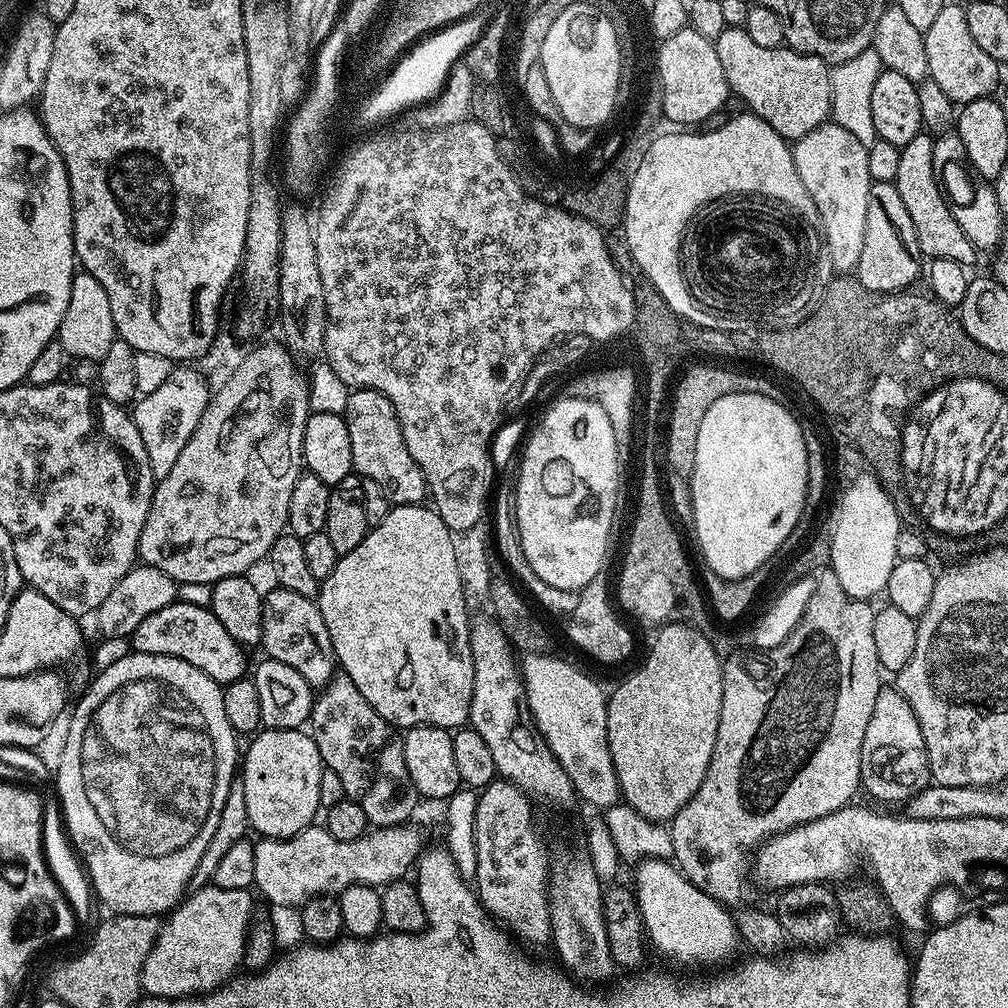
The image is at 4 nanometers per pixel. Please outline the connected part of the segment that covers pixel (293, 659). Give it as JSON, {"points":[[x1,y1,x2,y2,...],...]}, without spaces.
{"points":[[273,587,262,597,262,634,259,647,264,648,263,655,269,660,286,662,286,666,294,666,302,678,313,686,323,686,334,674,334,657,330,634,326,630,326,622,322,622,320,605,311,596,294,594,289,588]]}

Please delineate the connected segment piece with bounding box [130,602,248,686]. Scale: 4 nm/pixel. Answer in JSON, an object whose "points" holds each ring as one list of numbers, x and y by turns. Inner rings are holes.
{"points":[[173,602,162,610,150,614,132,631,130,644,135,651,149,652,159,656,182,658,190,666,198,666,202,674,214,678,221,686,227,686,236,680,245,679,248,668,248,656,245,645,239,643,226,632,226,626,214,618,211,607,200,604,180,604]]}

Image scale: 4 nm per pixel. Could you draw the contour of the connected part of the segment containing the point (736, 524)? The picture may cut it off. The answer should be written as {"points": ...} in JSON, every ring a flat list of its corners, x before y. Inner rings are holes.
{"points":[[735,392,726,394,710,406,708,416,702,418,702,426,698,430,698,442,694,454,694,518,700,528,700,540,706,553,704,563,722,578,740,579,759,573,764,563,783,546,788,540,788,535,796,528,796,523,801,523,802,514,807,498,807,450,803,440,801,421,797,419,789,408,785,408,779,400,766,398,762,394,750,394,749,392]]}

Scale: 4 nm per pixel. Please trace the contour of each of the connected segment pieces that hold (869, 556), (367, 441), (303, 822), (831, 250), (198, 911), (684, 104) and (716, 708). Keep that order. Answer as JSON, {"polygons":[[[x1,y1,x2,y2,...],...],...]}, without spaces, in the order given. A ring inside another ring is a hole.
{"polygons":[[[875,475,860,476,844,492,840,500,840,513,832,528,832,561,830,571,838,574,842,590,859,600,872,598,875,592,883,593,888,587,890,570,898,559,896,547,902,527,900,516,883,484]],[[369,388,352,390,343,417,350,430,350,454,355,475,378,482,389,505,421,503,426,496,424,475,410,450,406,450,406,438,402,438,402,426,390,401]],[[269,728,251,737,252,745,242,756,242,783,246,794,246,814,253,833,261,832,261,837,269,840,289,840,313,823,316,812,321,811,318,798,318,782,322,771,322,761,318,746,307,731,295,728]],[[825,122,795,141,791,149,798,178,802,178,802,186,806,186,820,215,822,244,831,271,836,271,836,274,855,273,862,254,862,238,866,238,866,198,870,198,873,183,866,166,868,145,858,142,858,138,842,130,842,126]],[[205,886,181,900,161,923,156,941,144,959,140,970,141,989,148,996,175,998,203,993,229,977,244,958,250,923,249,895,246,888,225,890]],[[683,28,674,38,666,38,664,44,659,47,656,55,657,66,660,68,661,90,664,91,663,119,673,120,676,126,700,126,703,120,708,120,727,100,730,100,730,89,726,82,726,74,722,70,722,62,718,62,718,50,715,43,702,34,698,34,693,28]],[[674,623,667,632,660,637,656,651,653,652,649,660,648,668,644,671,625,675,625,680,617,686,607,697,608,701,608,745,610,746,610,758,616,767,616,773,620,779,623,803,628,804,638,814,642,814,650,820,659,822,671,821,672,817,686,806,686,802,698,790,702,784,702,778,710,766,710,758,714,754,714,742,718,738,718,718,722,714,722,678,724,677,724,666,722,658,715,652,711,639,707,635,703,636,696,626,689,626,687,623]]]}

